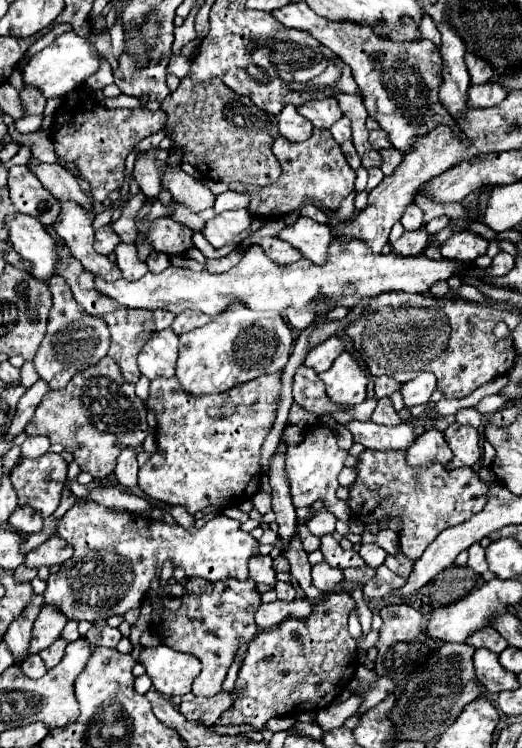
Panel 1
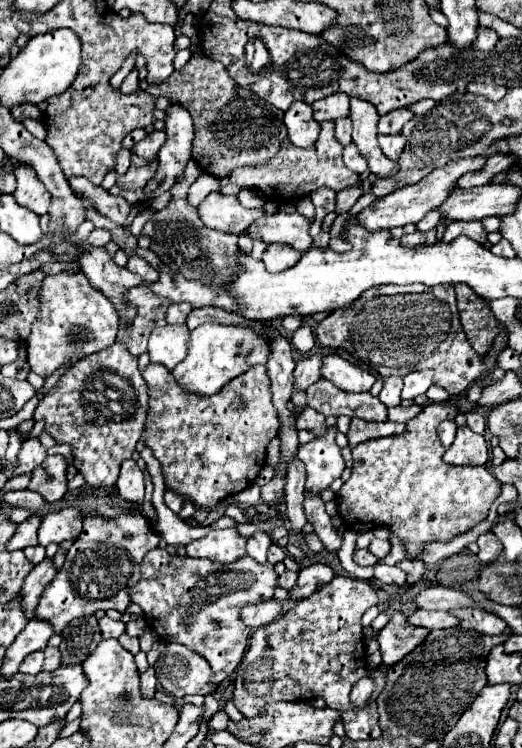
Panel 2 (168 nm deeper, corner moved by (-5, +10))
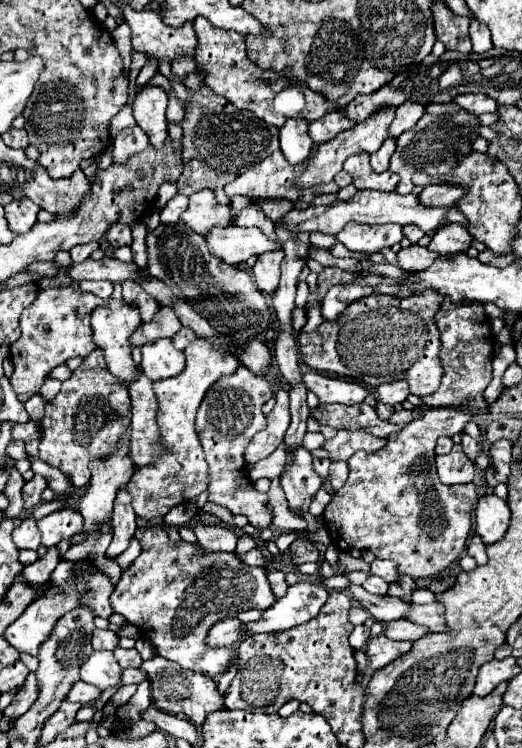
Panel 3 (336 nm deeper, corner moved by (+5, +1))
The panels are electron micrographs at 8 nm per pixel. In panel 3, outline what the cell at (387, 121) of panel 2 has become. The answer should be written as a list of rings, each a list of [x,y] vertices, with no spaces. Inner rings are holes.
[[[412,101],[402,103],[402,105],[396,109],[396,119],[394,119],[392,125],[390,125],[390,137],[396,139],[396,137],[402,135],[404,131],[412,129],[424,113],[426,113],[426,105],[422,105],[422,103],[412,103]]]

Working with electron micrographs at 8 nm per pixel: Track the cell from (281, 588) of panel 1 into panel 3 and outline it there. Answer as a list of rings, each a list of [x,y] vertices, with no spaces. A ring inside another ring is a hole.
[[[268,571],[268,581],[270,581],[270,587],[274,591],[276,597],[284,597],[286,595],[286,581],[284,581],[284,573],[282,571]]]

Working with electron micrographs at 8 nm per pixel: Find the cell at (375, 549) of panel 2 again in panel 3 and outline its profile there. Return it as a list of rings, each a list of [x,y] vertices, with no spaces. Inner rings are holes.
[[[376,559],[370,565],[370,573],[382,577],[386,583],[398,583],[398,579],[400,579],[398,563],[396,561],[380,561],[380,559]]]

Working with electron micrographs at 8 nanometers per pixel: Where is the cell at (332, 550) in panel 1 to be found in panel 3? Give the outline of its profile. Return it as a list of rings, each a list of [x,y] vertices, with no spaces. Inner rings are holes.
[[[284,445],[286,453],[292,455],[292,459],[286,463],[282,475],[280,475],[280,487],[286,493],[286,499],[290,503],[292,511],[308,511],[310,501],[314,493],[320,489],[322,479],[312,469],[312,455],[302,445],[288,447]]]

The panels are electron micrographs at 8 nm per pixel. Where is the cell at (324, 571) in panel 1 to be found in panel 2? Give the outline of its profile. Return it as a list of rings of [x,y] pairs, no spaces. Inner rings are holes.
[[[312,564],[312,566],[306,566],[304,570],[300,570],[298,584],[296,584],[296,588],[292,588],[290,596],[292,596],[292,598],[304,598],[304,596],[310,596],[312,592],[316,592],[316,588],[328,584],[332,578],[334,578],[332,568],[328,568],[328,566],[324,566],[324,564]]]

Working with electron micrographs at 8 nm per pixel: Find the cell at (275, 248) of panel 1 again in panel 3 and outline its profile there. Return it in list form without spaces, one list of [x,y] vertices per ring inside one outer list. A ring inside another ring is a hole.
[[[282,249],[280,251],[266,251],[258,257],[256,265],[252,267],[254,281],[264,295],[272,295],[278,289],[282,259],[284,259]]]

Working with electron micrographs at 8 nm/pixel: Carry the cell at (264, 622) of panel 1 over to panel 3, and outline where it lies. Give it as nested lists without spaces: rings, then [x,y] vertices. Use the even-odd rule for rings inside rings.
[[[238,619],[218,621],[206,635],[206,645],[210,647],[232,647],[242,639],[242,623]]]

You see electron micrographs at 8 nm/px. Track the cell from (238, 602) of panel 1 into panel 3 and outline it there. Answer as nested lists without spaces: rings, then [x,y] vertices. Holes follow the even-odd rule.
[[[144,525],[136,529],[134,535],[140,541],[142,553],[136,557],[136,561],[122,573],[122,579],[118,581],[114,593],[110,595],[110,605],[116,613],[126,617],[132,625],[136,625],[142,631],[142,637],[150,639],[156,647],[156,653],[164,659],[170,659],[178,663],[184,669],[202,673],[206,677],[218,677],[222,675],[228,665],[232,663],[232,649],[210,649],[206,647],[204,639],[208,629],[222,619],[236,617],[240,611],[248,609],[268,609],[274,605],[276,597],[268,585],[266,569],[264,567],[248,567],[244,565],[236,553],[204,553],[198,549],[198,545],[186,543],[184,539],[172,541],[164,527],[156,525]]]

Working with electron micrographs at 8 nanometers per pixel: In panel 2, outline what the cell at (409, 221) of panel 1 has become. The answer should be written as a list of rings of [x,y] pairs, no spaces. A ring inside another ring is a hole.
[[[432,210],[432,212],[428,212],[428,214],[416,224],[416,228],[418,228],[418,230],[430,230],[430,228],[434,228],[434,226],[438,224],[438,220],[440,220],[440,212],[438,212],[438,210]]]

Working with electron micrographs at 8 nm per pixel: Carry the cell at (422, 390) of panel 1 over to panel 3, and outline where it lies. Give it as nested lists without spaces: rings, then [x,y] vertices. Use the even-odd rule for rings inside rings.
[[[394,381],[394,383],[386,383],[386,385],[378,385],[376,393],[378,393],[378,401],[396,405],[396,403],[402,403],[410,391],[404,381]]]

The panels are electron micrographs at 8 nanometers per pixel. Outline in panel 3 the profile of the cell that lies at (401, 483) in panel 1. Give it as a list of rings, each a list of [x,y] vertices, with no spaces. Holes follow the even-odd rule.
[[[426,409],[426,411],[422,411],[422,417],[420,417],[420,419],[412,421],[412,423],[406,425],[406,427],[402,427],[400,433],[390,435],[390,437],[388,437],[388,445],[386,445],[384,449],[380,449],[380,451],[376,451],[376,453],[356,451],[356,453],[348,459],[350,477],[348,477],[346,485],[344,485],[340,491],[336,491],[336,497],[328,503],[328,507],[326,507],[324,515],[322,515],[324,521],[326,521],[326,527],[328,527],[328,531],[330,531],[332,543],[336,545],[336,549],[340,549],[340,551],[354,551],[354,549],[356,549],[356,551],[372,551],[378,559],[392,559],[392,561],[398,561],[400,573],[402,573],[402,575],[410,575],[410,577],[414,577],[414,579],[438,575],[438,573],[444,571],[452,561],[456,561],[456,559],[462,555],[462,551],[466,549],[466,541],[468,541],[468,535],[470,535],[470,529],[472,529],[472,507],[474,507],[474,503],[478,501],[478,495],[476,495],[476,485],[474,485],[474,483],[466,483],[464,489],[456,489],[454,485],[442,485],[442,483],[440,483],[440,479],[438,479],[438,475],[436,475],[436,465],[434,465],[434,457],[436,457],[436,455],[434,455],[434,443],[436,443],[436,439],[442,437],[442,435],[452,437],[452,435],[456,435],[456,433],[462,433],[466,421],[472,421],[472,419],[474,419],[474,417],[472,417],[468,411],[464,411],[464,409]]]

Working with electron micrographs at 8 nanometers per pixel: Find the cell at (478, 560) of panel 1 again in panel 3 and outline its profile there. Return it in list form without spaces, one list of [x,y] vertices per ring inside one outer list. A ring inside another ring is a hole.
[[[474,535],[474,537],[470,539],[470,545],[468,545],[466,553],[472,555],[472,557],[478,561],[478,565],[484,565],[484,563],[488,561],[488,557],[486,557],[486,545],[482,543],[482,539],[480,539],[478,535]]]

